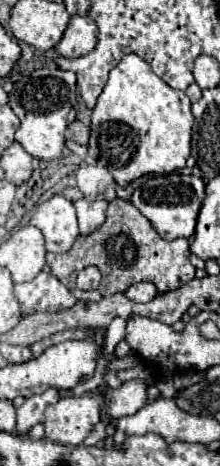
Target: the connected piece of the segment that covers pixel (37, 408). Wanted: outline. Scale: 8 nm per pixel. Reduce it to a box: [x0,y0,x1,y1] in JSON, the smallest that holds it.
[16,387,60,435]

